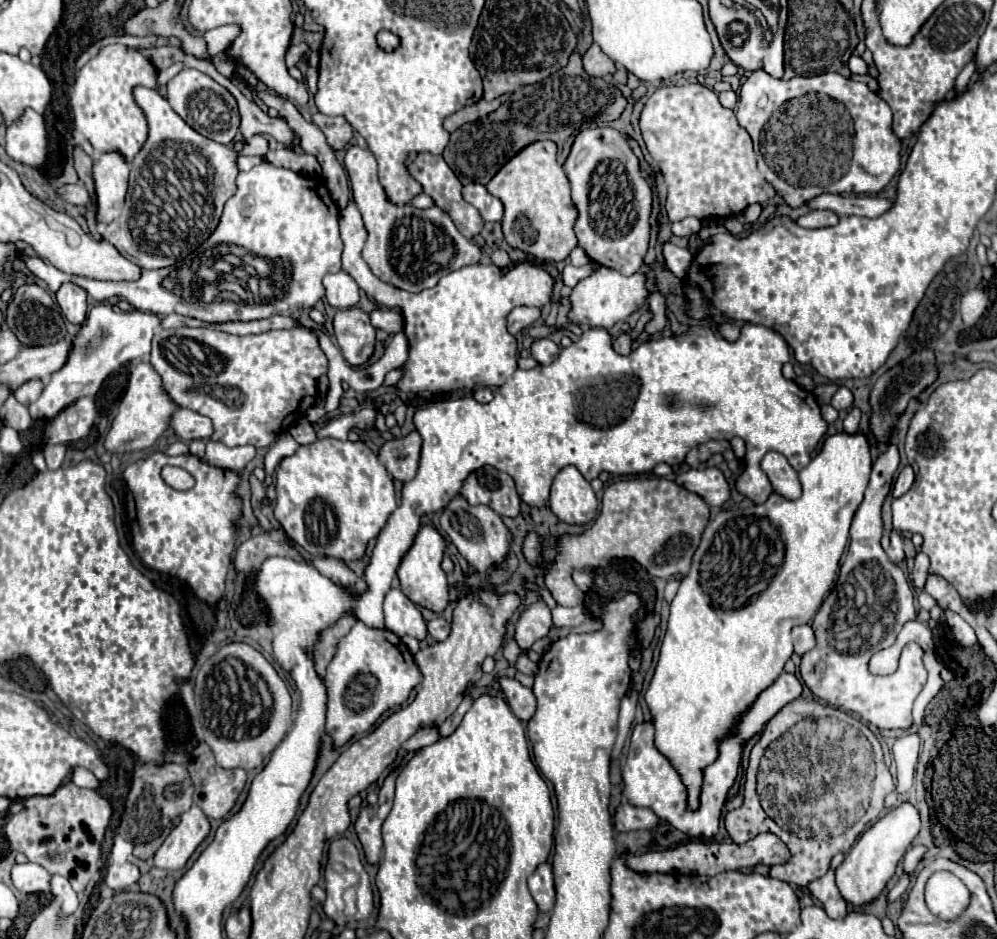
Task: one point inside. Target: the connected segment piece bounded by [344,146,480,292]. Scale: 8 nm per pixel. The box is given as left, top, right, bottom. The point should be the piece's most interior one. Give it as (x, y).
(411, 249)

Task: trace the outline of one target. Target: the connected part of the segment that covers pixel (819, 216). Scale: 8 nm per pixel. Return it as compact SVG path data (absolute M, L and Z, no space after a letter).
M812 210L810 214L800 216L798 224L802 228L826 228L826 226L836 226L838 216L832 210Z

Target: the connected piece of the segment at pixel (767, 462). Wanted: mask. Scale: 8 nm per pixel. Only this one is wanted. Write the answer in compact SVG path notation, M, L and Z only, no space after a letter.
M768 452L762 460L762 470L772 482L772 488L778 496L784 496L786 500L796 500L800 496L802 490L800 490L798 472L780 452Z

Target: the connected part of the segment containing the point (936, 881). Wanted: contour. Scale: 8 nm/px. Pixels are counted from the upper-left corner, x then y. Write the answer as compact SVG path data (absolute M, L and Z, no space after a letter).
M936 872L926 884L926 904L934 916L956 920L970 904L970 892L960 878L950 872Z

